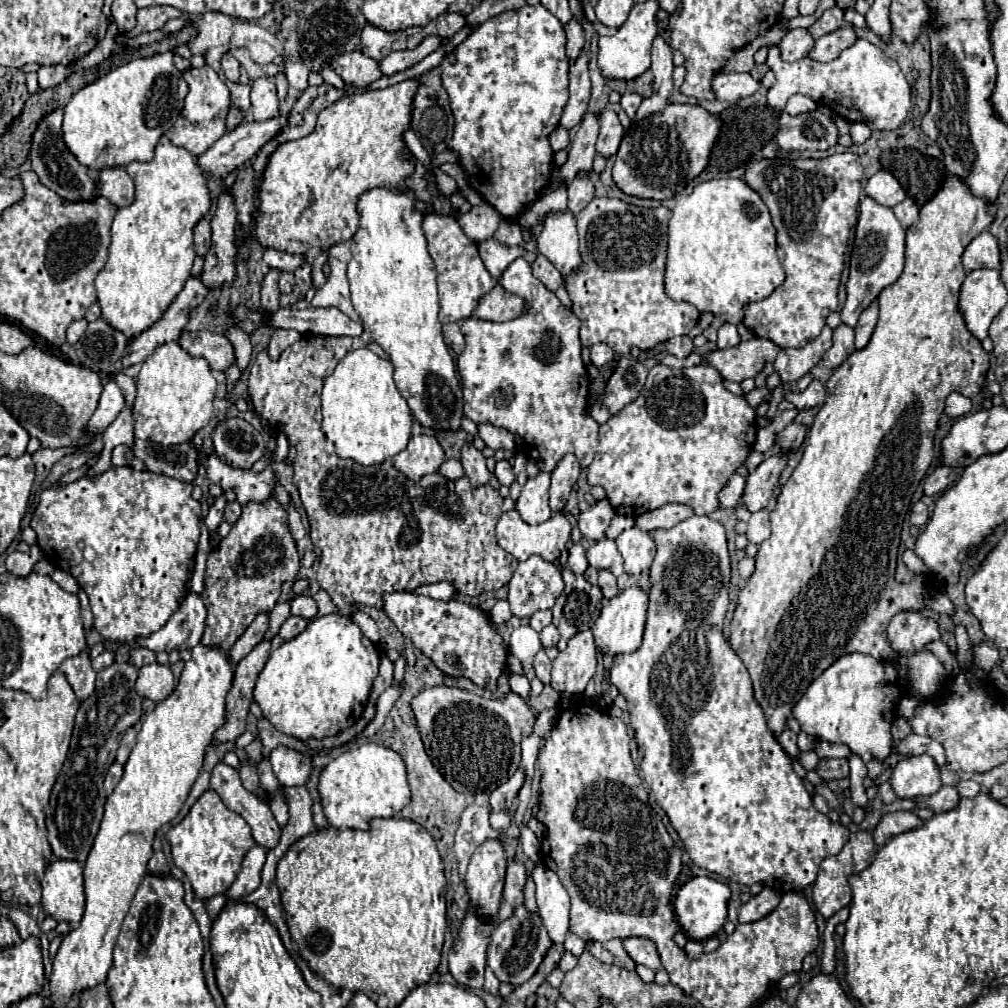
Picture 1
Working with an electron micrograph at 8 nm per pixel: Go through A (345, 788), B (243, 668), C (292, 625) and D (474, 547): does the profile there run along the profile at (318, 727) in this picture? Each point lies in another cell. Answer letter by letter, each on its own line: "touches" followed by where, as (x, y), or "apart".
A: apart
B: touches (260, 672)
C: touches (297, 634)
D: touches (342, 615)

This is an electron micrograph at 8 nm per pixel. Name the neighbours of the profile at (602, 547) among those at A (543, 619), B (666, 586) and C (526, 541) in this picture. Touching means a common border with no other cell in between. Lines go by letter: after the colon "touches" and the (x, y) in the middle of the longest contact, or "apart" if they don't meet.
A: apart
B: apart
C: apart

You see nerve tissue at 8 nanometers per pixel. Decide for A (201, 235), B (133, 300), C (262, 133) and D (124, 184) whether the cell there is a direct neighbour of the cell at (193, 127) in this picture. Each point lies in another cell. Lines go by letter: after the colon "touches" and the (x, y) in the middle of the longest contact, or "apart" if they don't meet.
A: apart
B: touches (179, 146)
C: touches (211, 146)
D: apart

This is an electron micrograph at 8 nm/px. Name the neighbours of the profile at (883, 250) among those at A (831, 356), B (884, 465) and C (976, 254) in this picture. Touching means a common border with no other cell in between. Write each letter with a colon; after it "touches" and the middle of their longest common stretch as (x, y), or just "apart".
A: touches (847, 324)
B: touches (902, 269)
C: apart

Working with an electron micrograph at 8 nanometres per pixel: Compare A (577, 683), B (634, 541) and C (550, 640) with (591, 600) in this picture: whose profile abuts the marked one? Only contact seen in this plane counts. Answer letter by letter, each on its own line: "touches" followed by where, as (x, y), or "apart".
A: touches (576, 633)
B: apart
C: touches (558, 632)

